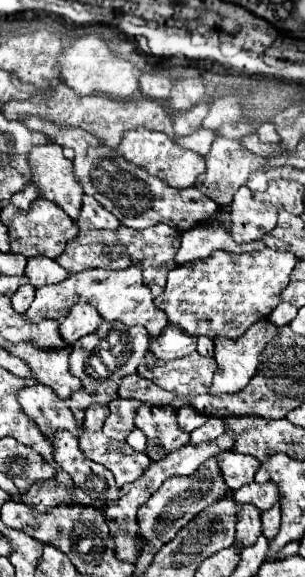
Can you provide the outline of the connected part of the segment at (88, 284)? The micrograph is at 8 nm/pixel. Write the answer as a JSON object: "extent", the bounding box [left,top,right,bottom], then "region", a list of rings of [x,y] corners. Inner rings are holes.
{"extent":[23,267,167,339],"region":[[[129,267],[129,269],[121,269],[121,271],[91,269],[91,271],[73,273],[65,279],[65,283],[37,289],[35,301],[23,317],[31,323],[39,323],[45,319],[59,319],[59,317],[65,317],[65,311],[69,311],[69,307],[73,303],[79,303],[79,301],[93,303],[97,307],[97,311],[101,313],[101,317],[107,321],[115,319],[127,327],[137,324],[143,325],[149,331],[151,339],[157,339],[161,335],[163,327],[167,325],[167,315],[155,307],[149,287],[143,285],[139,267]]]}

